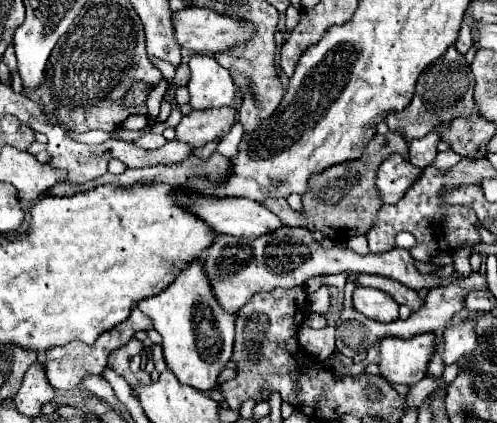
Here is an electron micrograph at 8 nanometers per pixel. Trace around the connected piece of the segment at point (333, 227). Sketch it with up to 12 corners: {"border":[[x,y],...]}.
{"border":[[402,132],[378,134],[362,158],[312,176],[304,214],[266,200],[286,226],[306,222],[344,244],[382,206],[376,170]]}

